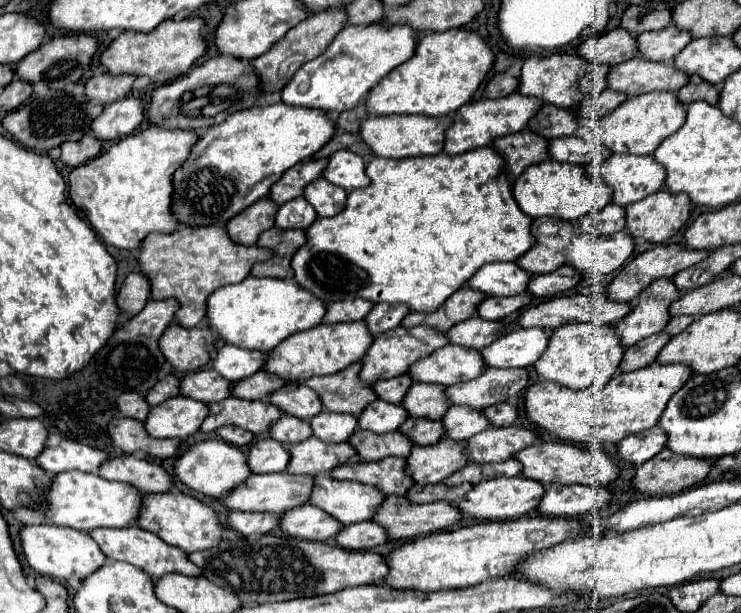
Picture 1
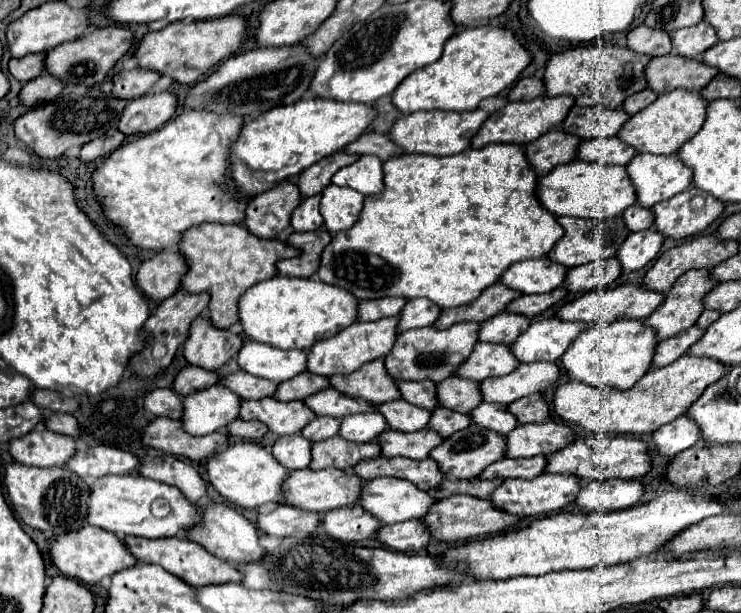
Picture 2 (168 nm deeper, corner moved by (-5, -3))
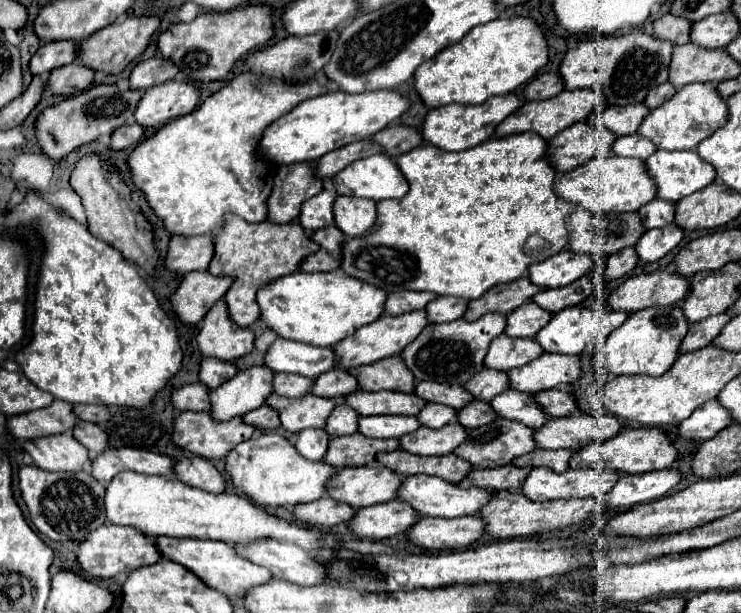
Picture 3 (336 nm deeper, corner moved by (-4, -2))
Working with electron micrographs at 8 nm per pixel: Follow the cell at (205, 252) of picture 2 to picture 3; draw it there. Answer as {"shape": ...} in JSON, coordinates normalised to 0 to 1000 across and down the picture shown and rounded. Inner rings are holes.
{"shape":[[[308,351],[308,364],[302,364],[302,377],[291,383],[291,413],[281,436],[283,445],[291,449],[313,449],[316,465],[305,478],[305,494],[310,504],[310,517],[324,533],[337,533],[343,524],[351,520],[351,501],[345,494],[345,475],[359,462],[367,462],[375,452],[391,449],[402,442],[402,432],[429,403],[413,383],[410,370],[399,361],[394,364],[335,364],[321,351]]]}

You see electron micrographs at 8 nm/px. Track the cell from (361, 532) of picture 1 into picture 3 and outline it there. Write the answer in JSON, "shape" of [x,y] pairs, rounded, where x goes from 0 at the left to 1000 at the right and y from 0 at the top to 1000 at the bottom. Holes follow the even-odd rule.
{"shape":[[[645,840],[626,843],[570,843],[556,863],[553,879],[572,896],[623,896],[656,876],[656,853]]]}

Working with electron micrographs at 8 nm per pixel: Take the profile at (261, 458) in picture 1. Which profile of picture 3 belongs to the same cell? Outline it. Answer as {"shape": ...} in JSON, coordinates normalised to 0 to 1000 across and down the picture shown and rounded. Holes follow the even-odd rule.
{"shape":[[[410,700],[402,706],[399,732],[421,752],[432,752],[443,732],[445,710],[437,700]]]}

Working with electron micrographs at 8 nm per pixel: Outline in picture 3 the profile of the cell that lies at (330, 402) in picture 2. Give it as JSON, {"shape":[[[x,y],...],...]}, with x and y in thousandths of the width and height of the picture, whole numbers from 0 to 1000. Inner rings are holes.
{"shape":[[[480,638],[470,644],[467,654],[486,677],[564,677],[575,661],[564,644],[540,638]]]}

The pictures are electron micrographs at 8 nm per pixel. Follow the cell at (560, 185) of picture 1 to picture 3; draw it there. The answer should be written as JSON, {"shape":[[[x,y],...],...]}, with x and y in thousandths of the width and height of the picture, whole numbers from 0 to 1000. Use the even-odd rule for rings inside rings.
{"shape":[[[818,256],[818,259],[796,259],[794,266],[756,285],[748,299],[750,318],[767,325],[769,331],[807,347],[838,347],[862,343],[866,334],[885,321],[885,302],[872,279],[872,266],[864,259],[845,256]]]}

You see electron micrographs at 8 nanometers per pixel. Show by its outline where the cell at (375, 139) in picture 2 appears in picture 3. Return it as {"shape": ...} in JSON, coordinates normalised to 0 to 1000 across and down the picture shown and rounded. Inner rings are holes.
{"shape":[[[526,204],[518,214],[507,217],[502,223],[502,230],[513,233],[518,240],[518,246],[529,256],[537,256],[543,250],[556,246],[559,240],[570,237],[570,220],[564,210],[559,207],[545,207],[545,204]]]}

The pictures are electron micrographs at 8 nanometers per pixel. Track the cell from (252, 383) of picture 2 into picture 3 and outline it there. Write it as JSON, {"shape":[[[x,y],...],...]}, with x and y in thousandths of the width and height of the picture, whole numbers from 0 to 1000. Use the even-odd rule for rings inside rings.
{"shape":[[[372,608],[370,615],[370,638],[381,648],[410,648],[421,638],[426,618],[394,608]]]}

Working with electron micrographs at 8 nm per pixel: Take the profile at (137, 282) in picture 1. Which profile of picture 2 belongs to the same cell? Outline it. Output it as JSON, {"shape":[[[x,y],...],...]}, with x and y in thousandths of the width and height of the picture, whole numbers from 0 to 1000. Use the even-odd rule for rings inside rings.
{"shape":[[[223,408],[196,424],[185,444],[185,470],[204,489],[217,493],[228,486],[244,460],[252,431],[236,408]]]}

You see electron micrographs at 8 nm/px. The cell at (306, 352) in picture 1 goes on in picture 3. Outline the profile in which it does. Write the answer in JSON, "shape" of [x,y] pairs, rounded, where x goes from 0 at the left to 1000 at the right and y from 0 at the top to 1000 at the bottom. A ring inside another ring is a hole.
{"shape":[[[556,507],[556,511],[545,511],[545,514],[534,514],[534,517],[516,514],[510,524],[486,533],[478,546],[453,560],[451,573],[453,573],[453,582],[456,582],[456,599],[459,602],[472,602],[472,599],[483,599],[483,595],[507,592],[518,582],[540,579],[545,573],[545,566],[553,563],[570,543],[572,533],[578,533],[578,520],[575,520],[572,507]]]}

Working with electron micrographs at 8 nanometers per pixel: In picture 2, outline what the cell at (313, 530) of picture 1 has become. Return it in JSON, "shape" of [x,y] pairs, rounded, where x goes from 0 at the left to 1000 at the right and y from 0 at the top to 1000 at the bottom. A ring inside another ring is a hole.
{"shape":[[[463,825],[439,835],[430,855],[430,861],[441,874],[460,884],[482,884],[501,878],[511,858],[514,858],[511,848],[503,848],[503,842],[476,825]]]}

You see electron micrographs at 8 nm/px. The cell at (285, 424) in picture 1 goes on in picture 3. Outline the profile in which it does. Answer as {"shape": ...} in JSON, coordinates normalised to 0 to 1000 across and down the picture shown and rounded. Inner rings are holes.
{"shape":[[[456,654],[456,661],[451,664],[448,677],[443,680],[443,690],[440,690],[440,703],[445,713],[453,713],[453,710],[472,710],[472,706],[480,706],[483,703],[483,674],[464,654]]]}

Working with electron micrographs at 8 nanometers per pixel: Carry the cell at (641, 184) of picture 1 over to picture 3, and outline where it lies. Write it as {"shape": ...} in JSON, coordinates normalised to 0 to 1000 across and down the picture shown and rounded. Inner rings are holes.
{"shape":[[[885,246],[872,259],[872,272],[877,289],[885,295],[888,321],[912,331],[915,325],[934,318],[958,299],[966,295],[966,279],[961,269],[955,269],[939,246]]]}

